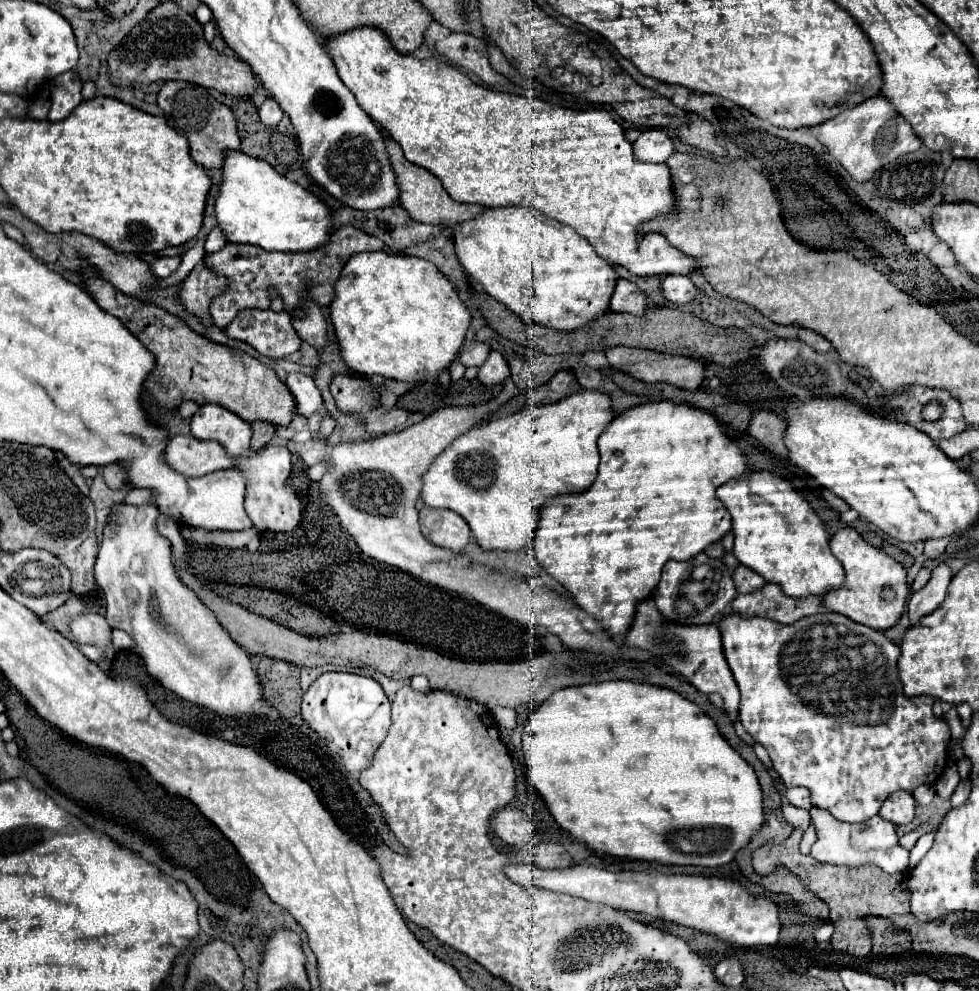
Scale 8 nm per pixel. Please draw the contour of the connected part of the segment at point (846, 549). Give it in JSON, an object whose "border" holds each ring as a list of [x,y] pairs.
{"border":[[[854,528],[838,530],[830,538],[830,550],[840,560],[846,572],[846,580],[840,588],[832,588],[822,596],[824,606],[830,612],[842,614],[858,624],[864,624],[876,630],[886,630],[894,626],[904,610],[906,592],[908,592],[904,566],[898,564],[880,548],[874,548],[872,544],[868,544]]]}

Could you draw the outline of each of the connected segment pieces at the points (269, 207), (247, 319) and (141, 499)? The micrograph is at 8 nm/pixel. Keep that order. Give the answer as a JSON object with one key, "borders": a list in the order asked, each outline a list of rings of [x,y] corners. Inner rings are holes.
{"borders":[[[[226,150],[222,182],[214,200],[218,228],[230,242],[254,244],[276,252],[314,250],[330,238],[330,210],[312,192],[278,174],[268,162],[240,150]]],[[[242,310],[226,326],[230,338],[242,340],[256,348],[262,356],[284,358],[300,348],[300,338],[292,328],[292,320],[286,312],[276,314],[272,310]]],[[[132,488],[124,498],[126,504],[148,504],[154,500],[154,492],[150,488]]]]}

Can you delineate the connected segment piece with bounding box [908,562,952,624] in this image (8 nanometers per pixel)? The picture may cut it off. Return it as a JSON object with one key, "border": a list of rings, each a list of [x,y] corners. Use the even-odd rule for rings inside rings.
{"border":[[[940,562],[934,566],[928,584],[922,590],[914,592],[908,602],[908,616],[912,624],[942,604],[950,578],[952,578],[952,572],[946,562]]]}

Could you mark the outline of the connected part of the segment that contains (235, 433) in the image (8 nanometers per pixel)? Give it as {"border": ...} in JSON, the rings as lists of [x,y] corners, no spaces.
{"border":[[[218,404],[200,406],[192,416],[190,428],[194,438],[216,440],[232,458],[244,456],[250,448],[250,424]]]}

